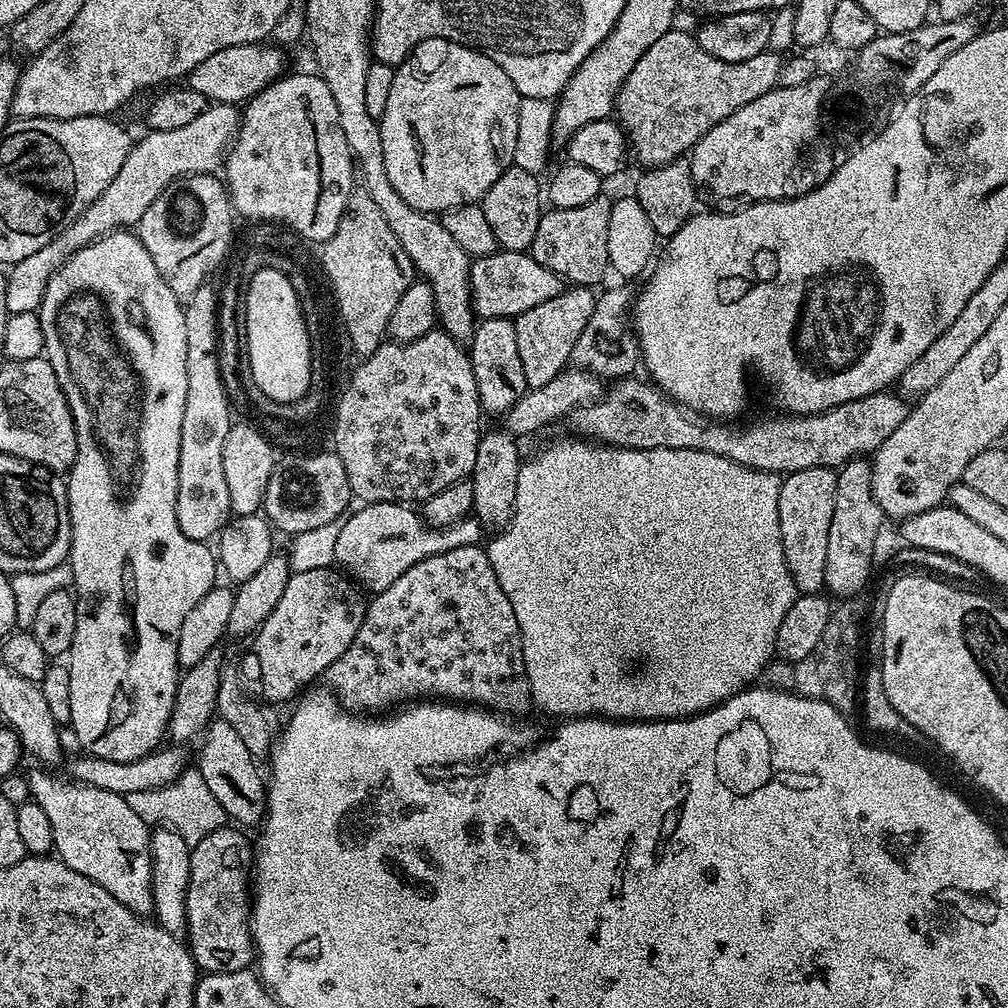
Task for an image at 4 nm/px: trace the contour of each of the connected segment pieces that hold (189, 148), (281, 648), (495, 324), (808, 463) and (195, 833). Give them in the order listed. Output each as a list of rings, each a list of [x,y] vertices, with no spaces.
[[[209,103],[208,109],[194,122],[181,126],[178,130],[145,131],[145,136],[133,143],[128,151],[126,162],[122,162],[122,170],[114,174],[110,186],[90,202],[90,206],[66,230],[62,230],[42,250],[34,250],[30,258],[22,258],[22,262],[11,265],[7,269],[6,306],[9,313],[36,312],[40,299],[48,285],[48,279],[56,273],[78,250],[86,245],[101,240],[117,230],[128,230],[139,225],[142,214],[150,210],[150,202],[166,190],[174,180],[182,176],[194,174],[212,174],[223,165],[226,153],[236,138],[240,128],[242,112],[235,104]]]
[[[335,567],[292,573],[292,577],[286,582],[286,594],[282,594],[278,606],[274,606],[274,610],[254,636],[254,653],[260,659],[260,679],[265,701],[278,702],[274,700],[299,697],[305,689],[312,686],[307,684],[314,683],[319,676],[321,679],[327,673],[328,667],[338,662],[342,654],[346,654],[346,646],[354,642],[354,634],[358,634],[358,626],[362,626],[364,621],[366,600],[365,597],[360,597],[360,594],[361,589],[343,571]]]
[[[499,316],[489,320],[480,320],[473,327],[467,353],[472,360],[474,382],[478,386],[480,395],[480,407],[485,413],[505,414],[529,390],[526,374],[522,370],[522,358],[518,358],[516,326],[511,319]]]
[[[636,379],[617,380],[599,399],[572,409],[566,416],[568,428],[572,431],[569,433],[592,442],[611,444],[613,448],[698,450],[730,458],[754,470],[787,474],[811,468],[839,470],[854,458],[875,454],[882,442],[886,442],[886,438],[890,438],[890,434],[906,422],[910,411],[909,401],[903,395],[895,396],[892,390],[885,390],[839,404],[825,412],[807,416],[779,414],[753,428],[735,428],[735,423],[693,414],[654,384],[643,384]]]
[[[197,767],[184,770],[174,783],[166,787],[146,791],[134,791],[126,796],[134,814],[150,826],[165,826],[176,832],[189,847],[197,845],[207,834],[225,827],[227,816],[214,794],[207,788],[206,782]]]

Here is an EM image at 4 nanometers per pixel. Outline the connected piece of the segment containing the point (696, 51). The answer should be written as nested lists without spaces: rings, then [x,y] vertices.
[[[673,30],[662,34],[662,38],[658,38],[658,42],[654,42],[654,46],[650,46],[642,54],[642,58],[638,58],[638,62],[634,66],[634,70],[630,70],[630,74],[624,80],[624,84],[620,88],[620,93],[616,95],[616,107],[614,109],[615,119],[621,128],[624,129],[624,135],[627,136],[630,145],[631,155],[636,156],[636,160],[645,169],[657,168],[663,164],[669,164],[672,160],[681,159],[685,154],[691,153],[692,148],[697,142],[703,138],[710,130],[714,130],[714,126],[718,126],[718,122],[722,122],[722,118],[730,118],[730,114],[734,114],[734,110],[742,110],[742,106],[746,106],[746,102],[754,102],[754,98],[762,98],[762,94],[766,94],[772,88],[777,87],[780,82],[780,65],[782,56],[779,52],[765,50],[754,54],[754,58],[746,58],[742,62],[726,62],[722,58],[714,58],[714,54],[710,54],[700,45],[699,39],[695,35],[692,36],[688,32],[679,32]]]

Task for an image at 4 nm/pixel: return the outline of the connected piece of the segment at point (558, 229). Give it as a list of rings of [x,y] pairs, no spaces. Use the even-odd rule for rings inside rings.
[[[601,194],[598,198],[594,198],[591,202],[585,202],[582,206],[573,206],[571,210],[562,210],[561,208],[552,208],[545,211],[538,222],[538,234],[534,234],[534,242],[530,249],[530,255],[536,259],[539,264],[546,266],[546,270],[554,270],[554,274],[558,274],[560,279],[572,286],[596,286],[596,283],[603,278],[604,275],[609,275],[610,265],[608,263],[608,251],[606,250],[606,237],[610,230],[610,210],[613,201],[607,199],[607,195]]]

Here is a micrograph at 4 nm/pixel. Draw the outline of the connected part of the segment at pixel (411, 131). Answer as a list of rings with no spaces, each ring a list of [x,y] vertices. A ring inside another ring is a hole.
[[[426,38],[412,53],[396,68],[394,82],[390,86],[390,99],[386,101],[386,110],[378,118],[380,133],[382,134],[382,159],[386,162],[386,175],[390,178],[390,186],[402,194],[406,206],[414,206],[414,210],[429,214],[443,214],[454,208],[462,208],[465,204],[474,204],[484,199],[486,190],[502,178],[502,174],[512,164],[514,142],[518,142],[518,106],[522,97],[520,91],[510,82],[506,70],[494,62],[484,52],[477,48],[468,48],[446,38]]]

